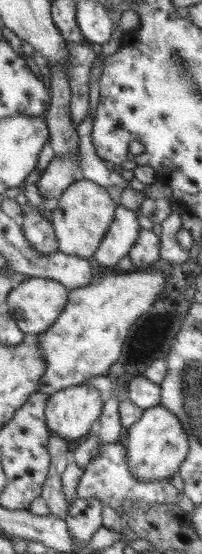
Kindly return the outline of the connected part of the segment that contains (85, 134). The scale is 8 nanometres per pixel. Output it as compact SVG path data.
M86 117L77 125L82 177L105 188L111 185L128 188L128 175L119 174L116 170L110 171L110 169L106 167L105 161L96 155L92 143L92 128L93 117Z

